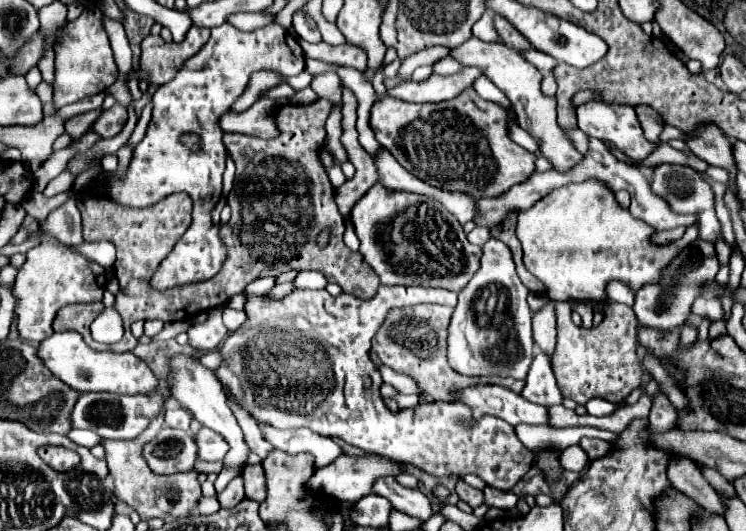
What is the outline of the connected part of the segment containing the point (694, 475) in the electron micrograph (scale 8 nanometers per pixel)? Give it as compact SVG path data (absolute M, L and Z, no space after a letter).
M671 461L671 469L667 469L667 477L675 489L691 497L695 503L705 507L709 513L725 515L725 505L717 491L705 481L705 477L691 465L691 461Z

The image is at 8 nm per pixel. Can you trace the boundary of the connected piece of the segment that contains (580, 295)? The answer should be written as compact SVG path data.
M589 179L585 183L573 183L559 189L553 189L547 197L537 201L531 209L519 213L517 221L517 239L523 245L523 263L525 267L547 287L547 295L555 301L569 301L569 299L581 299L581 301L605 301L603 289L607 281L619 279L627 285L631 285L633 291L637 291L645 283L657 283L659 271L683 249L689 247L698 239L698 227L690 226L684 236L671 243L671 245L651 245L649 237L655 229L647 225L645 221L639 221L631 217L631 213L615 201L613 191L603 185L601 181Z

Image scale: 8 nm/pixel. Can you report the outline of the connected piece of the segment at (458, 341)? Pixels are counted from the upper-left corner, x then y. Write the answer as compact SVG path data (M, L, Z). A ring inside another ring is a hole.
M489 239L483 245L479 273L475 273L459 293L459 303L449 323L447 361L451 369L467 377L527 377L527 369L533 361L533 331L527 295L529 291L517 277L509 247L499 239Z

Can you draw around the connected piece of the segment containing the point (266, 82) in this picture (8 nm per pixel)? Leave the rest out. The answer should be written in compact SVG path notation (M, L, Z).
M265 71L255 73L255 77L251 77L251 85L247 87L247 93L243 93L243 97L241 97L237 103L234 103L231 109L235 112L249 109L251 103L255 103L257 97L259 97L263 91L267 91L267 89L279 85L279 83L283 83L283 77L279 77L277 73L265 73Z

